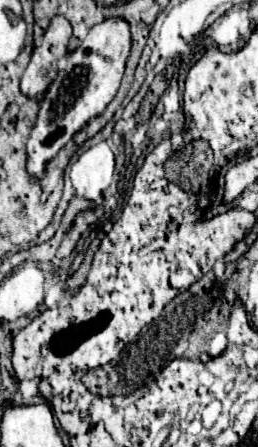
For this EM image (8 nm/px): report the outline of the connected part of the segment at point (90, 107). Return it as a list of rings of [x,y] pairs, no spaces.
[[[110,18],[96,24],[84,38],[84,42],[66,58],[66,62],[62,62],[58,76],[42,98],[38,120],[26,142],[26,170],[32,180],[40,180],[44,176],[46,164],[74,138],[76,132],[80,132],[92,118],[100,116],[116,96],[116,90],[124,76],[124,64],[130,46],[132,36],[128,22],[122,18]]]

